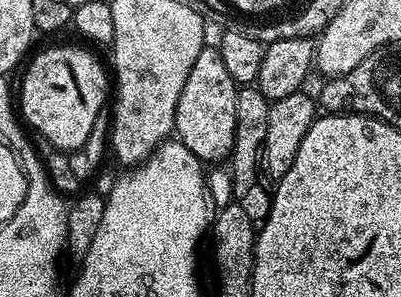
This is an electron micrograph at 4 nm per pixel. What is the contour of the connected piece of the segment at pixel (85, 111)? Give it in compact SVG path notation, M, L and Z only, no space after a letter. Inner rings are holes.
M46 48L36 52L33 53L34 61L32 56L25 65L26 73L22 76L21 119L27 125L30 123L52 147L72 153L84 146L96 118L103 115L102 107L105 104L107 107L107 69L105 72L101 62L82 48Z

